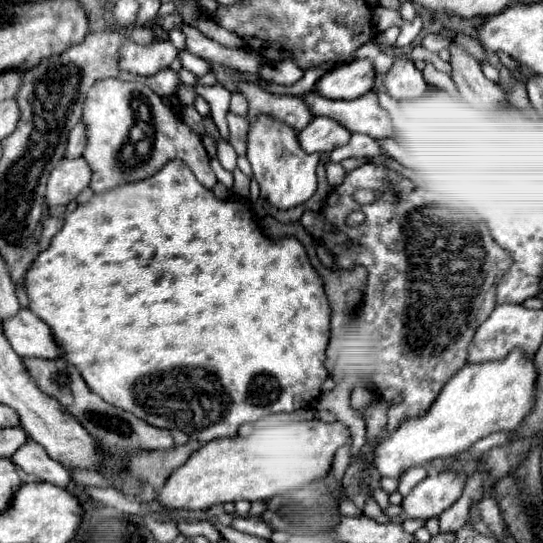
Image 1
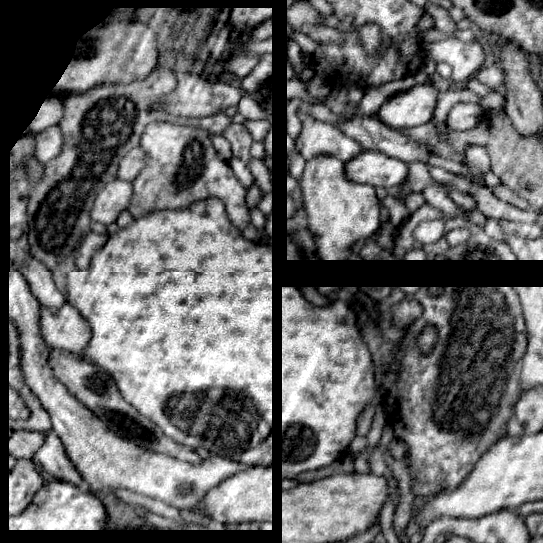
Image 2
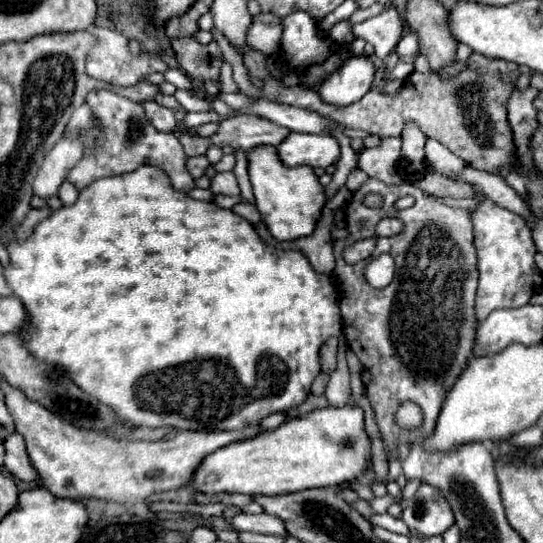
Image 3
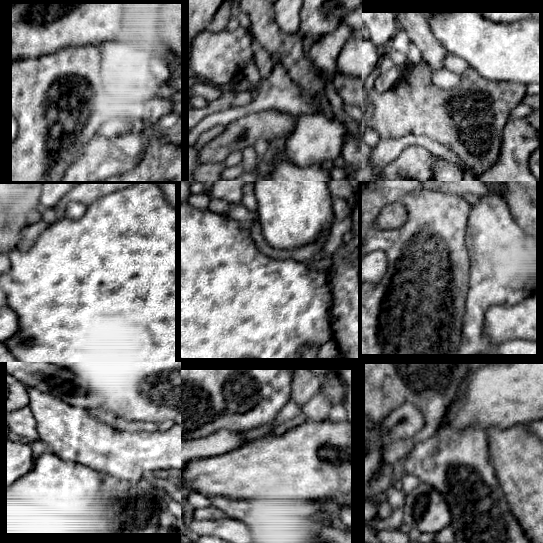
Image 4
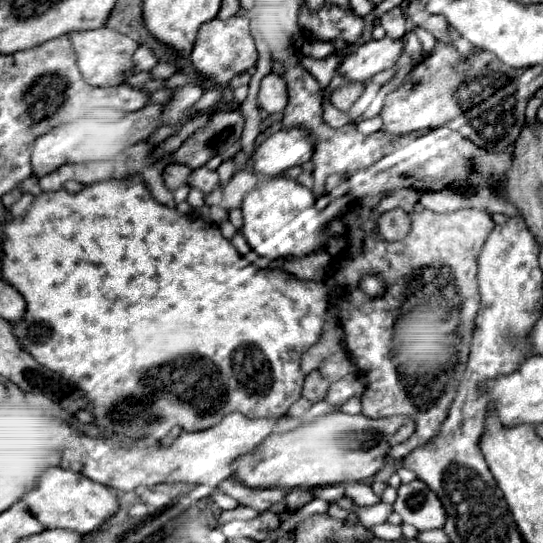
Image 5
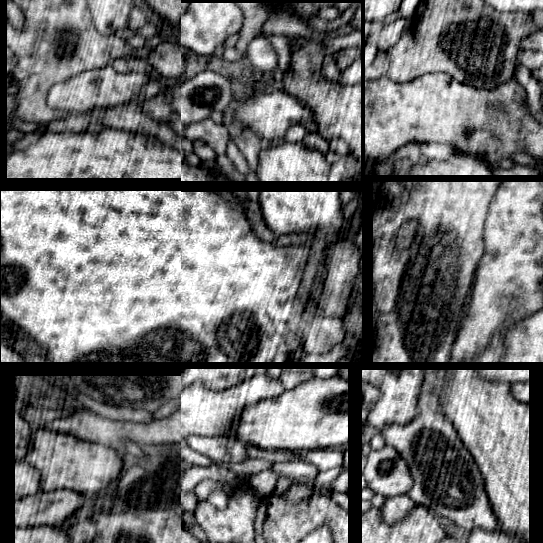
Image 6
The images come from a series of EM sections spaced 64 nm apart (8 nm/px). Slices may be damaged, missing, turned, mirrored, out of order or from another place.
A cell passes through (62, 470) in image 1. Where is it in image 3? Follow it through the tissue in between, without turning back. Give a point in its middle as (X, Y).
(17, 459)

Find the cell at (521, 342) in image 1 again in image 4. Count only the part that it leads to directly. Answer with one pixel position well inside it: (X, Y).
(527, 320)

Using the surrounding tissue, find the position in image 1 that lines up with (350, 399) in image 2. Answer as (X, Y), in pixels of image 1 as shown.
(310, 343)

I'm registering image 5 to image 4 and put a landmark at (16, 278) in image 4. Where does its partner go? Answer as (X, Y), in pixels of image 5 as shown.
(21, 258)

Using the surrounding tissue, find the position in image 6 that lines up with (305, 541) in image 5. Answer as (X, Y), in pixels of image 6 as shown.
(276, 504)

